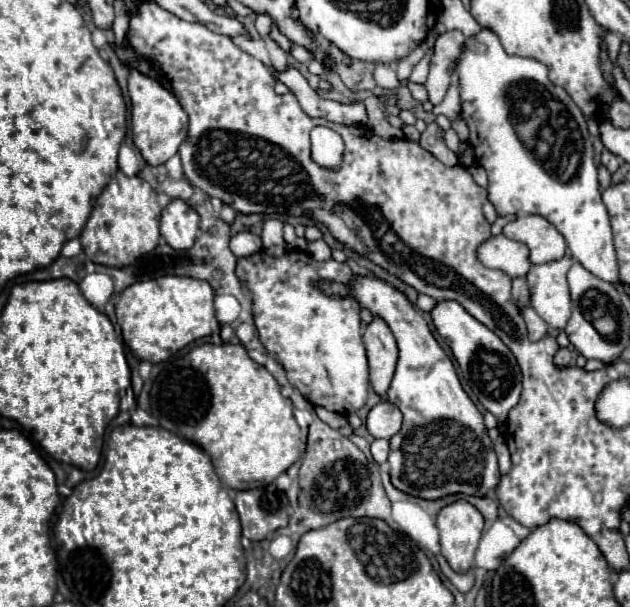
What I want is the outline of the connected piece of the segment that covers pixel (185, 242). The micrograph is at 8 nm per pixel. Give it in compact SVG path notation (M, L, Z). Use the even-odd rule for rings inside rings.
M172 200L162 210L160 234L174 250L188 250L198 234L198 212L184 200Z

